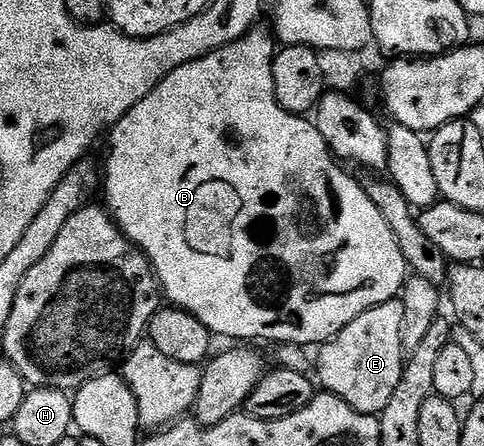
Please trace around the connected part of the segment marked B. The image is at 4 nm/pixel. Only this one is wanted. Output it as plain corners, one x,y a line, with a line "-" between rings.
253,29
238,41
174,69
174,73
165,77
145,99
130,109
130,113
116,122
110,131
112,144
108,147
108,164
102,167
103,202
108,214
119,223
124,236
148,256
156,271
156,279
160,282
163,298
171,306
181,307
198,317
198,321
202,321
202,325
206,325
213,336
225,335
228,339
236,339
232,341
265,339
271,345
323,345
346,329
354,317
395,298
407,280
407,263
382,213
378,213
378,208
374,206
374,201
370,201
363,186
359,182
355,183
343,171
345,168
334,158
328,142
322,133
318,133
315,122
303,115
292,115
282,109
282,105
278,105
272,72
278,43
271,30
260,30

